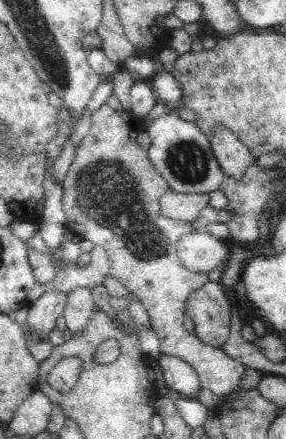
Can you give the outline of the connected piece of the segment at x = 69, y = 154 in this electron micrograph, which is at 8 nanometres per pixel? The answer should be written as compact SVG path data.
M106 79L106 81L98 83L98 87L96 87L92 99L88 101L88 109L86 109L86 113L82 115L82 123L78 125L78 131L72 135L70 141L64 143L64 151L62 151L62 155L60 155L58 159L52 161L50 175L54 175L58 181L64 181L64 179L66 179L68 169L70 169L70 165L72 165L70 161L72 161L74 153L78 151L78 145L82 143L82 139L84 139L84 137L88 135L88 131L90 131L90 115L92 115L98 107L102 107L112 95L114 95L114 83L112 83L112 81Z

